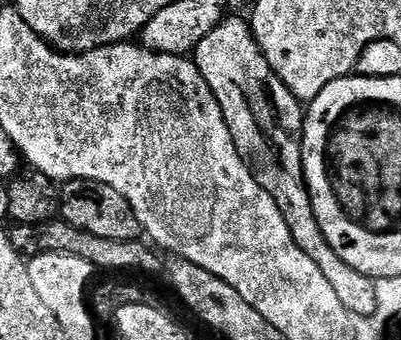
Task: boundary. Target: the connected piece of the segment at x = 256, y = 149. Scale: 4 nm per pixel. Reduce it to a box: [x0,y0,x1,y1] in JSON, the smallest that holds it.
[192,17,377,318]

